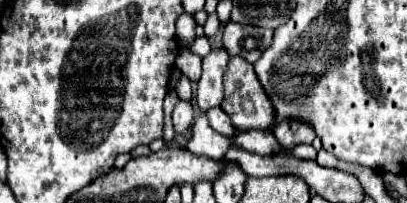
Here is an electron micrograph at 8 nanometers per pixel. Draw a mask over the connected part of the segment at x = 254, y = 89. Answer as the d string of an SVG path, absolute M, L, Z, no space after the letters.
M230 57L228 69L224 73L224 101L220 107L224 109L224 113L228 113L234 126L238 129L244 128L244 131L252 128L268 130L276 123L276 109L274 109L270 97L266 95L262 83L258 81L258 77L254 73L254 65L242 57Z

